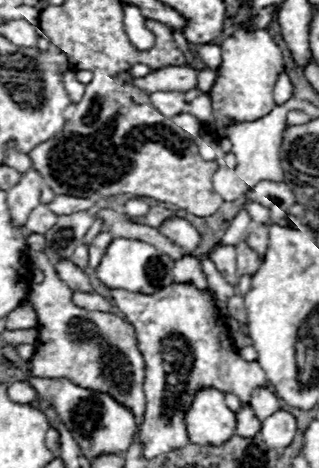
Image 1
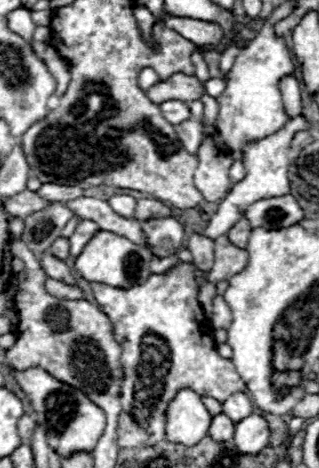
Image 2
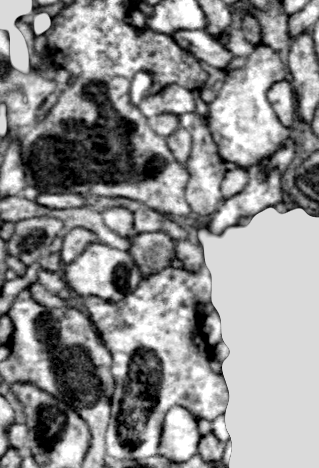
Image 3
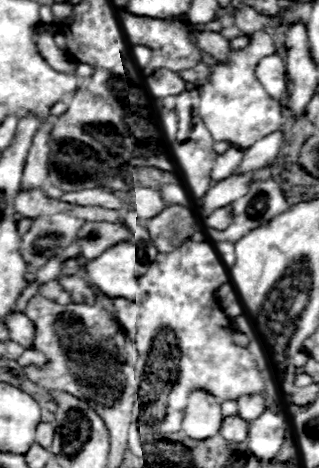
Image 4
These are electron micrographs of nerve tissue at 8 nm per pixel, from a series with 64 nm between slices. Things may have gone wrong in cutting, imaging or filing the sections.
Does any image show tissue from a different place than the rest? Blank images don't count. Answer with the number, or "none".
none

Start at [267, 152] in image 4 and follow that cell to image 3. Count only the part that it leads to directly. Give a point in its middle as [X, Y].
[284, 159]

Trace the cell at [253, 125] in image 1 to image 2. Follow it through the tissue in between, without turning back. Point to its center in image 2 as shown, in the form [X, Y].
[266, 162]

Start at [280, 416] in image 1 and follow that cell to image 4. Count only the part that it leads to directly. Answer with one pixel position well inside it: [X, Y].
[266, 434]

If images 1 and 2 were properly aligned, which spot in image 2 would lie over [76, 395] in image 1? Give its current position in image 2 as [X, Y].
[50, 383]

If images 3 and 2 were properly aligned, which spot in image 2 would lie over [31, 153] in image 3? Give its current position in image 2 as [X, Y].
[37, 144]

